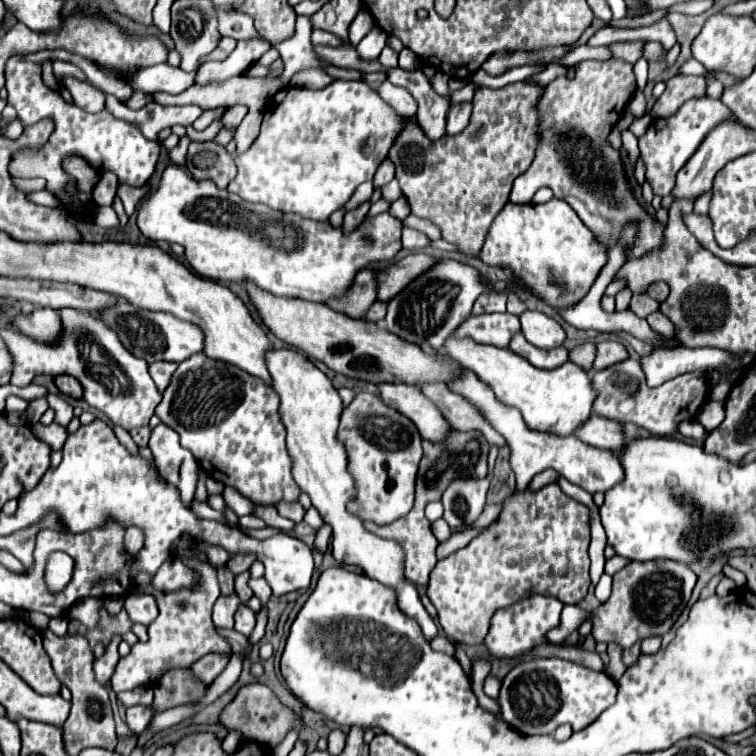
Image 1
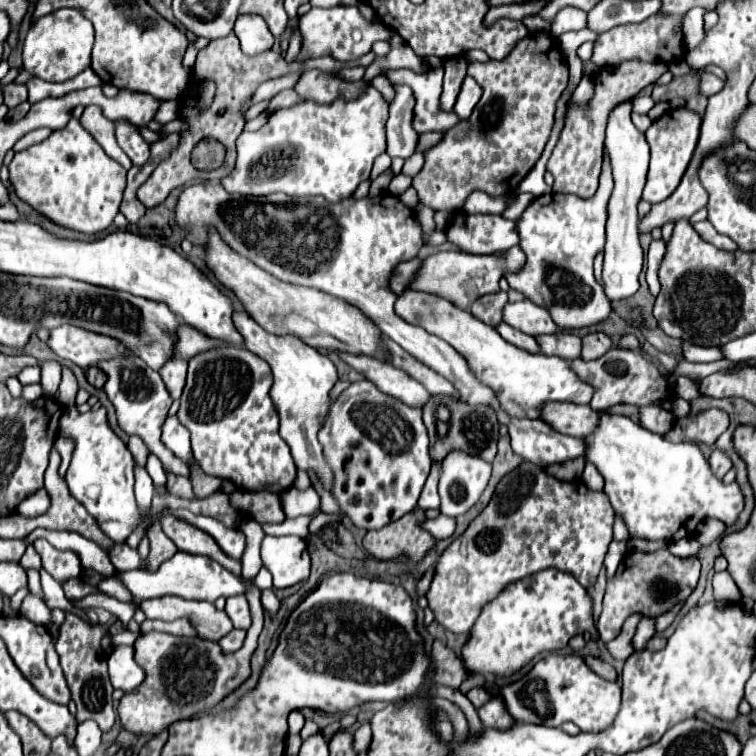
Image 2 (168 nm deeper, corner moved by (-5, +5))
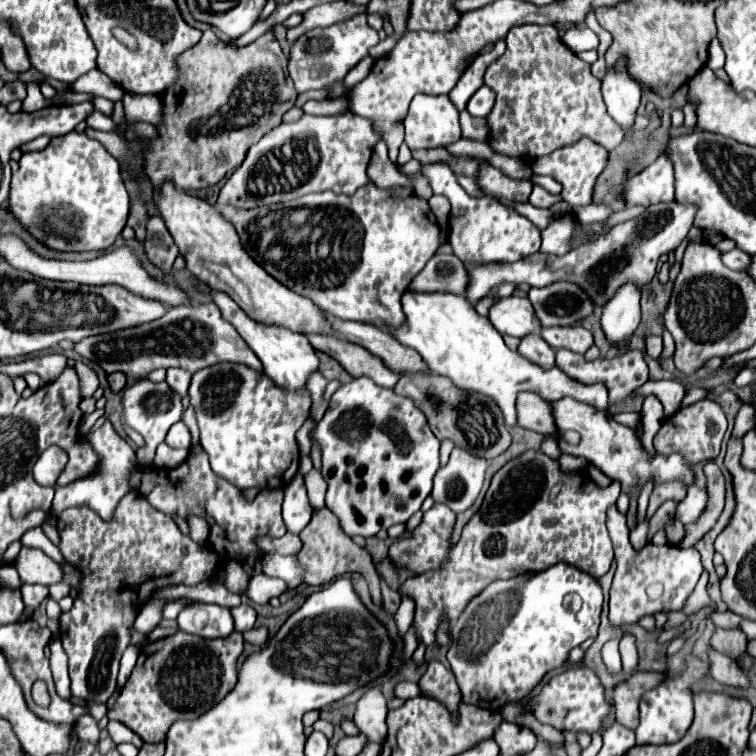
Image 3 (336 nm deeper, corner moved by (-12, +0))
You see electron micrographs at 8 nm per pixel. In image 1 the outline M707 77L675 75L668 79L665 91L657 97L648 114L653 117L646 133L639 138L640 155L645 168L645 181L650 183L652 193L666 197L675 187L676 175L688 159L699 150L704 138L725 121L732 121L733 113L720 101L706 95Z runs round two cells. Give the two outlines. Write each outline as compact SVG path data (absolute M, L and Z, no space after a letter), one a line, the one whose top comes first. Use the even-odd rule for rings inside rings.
M675 75L671 79L668 79L665 84L665 91L657 97L652 106L652 111L648 112L653 118L670 118L670 115L676 114L679 111L681 105L693 99L695 97L701 97L706 95L707 77L692 76L692 75Z
M707 95L695 97L681 105L670 118L653 118L646 133L639 138L640 155L645 168L645 181L650 183L652 193L666 197L675 187L676 175L686 165L688 159L699 150L704 138L725 121L732 121L733 113L720 101Z

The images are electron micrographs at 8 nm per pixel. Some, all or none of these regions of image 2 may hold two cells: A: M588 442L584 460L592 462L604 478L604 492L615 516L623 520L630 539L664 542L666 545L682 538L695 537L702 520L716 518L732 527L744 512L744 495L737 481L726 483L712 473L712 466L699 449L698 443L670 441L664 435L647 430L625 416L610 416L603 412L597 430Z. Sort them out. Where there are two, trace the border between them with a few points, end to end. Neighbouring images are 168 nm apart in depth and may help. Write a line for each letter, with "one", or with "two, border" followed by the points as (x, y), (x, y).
A: one

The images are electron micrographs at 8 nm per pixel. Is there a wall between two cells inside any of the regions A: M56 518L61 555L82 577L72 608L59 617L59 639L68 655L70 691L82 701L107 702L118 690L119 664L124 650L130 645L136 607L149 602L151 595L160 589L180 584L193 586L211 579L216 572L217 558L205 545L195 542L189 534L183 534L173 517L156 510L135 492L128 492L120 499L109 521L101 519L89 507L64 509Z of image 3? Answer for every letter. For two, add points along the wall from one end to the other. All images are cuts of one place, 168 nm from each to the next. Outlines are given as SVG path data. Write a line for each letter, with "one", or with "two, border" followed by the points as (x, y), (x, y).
A: one

